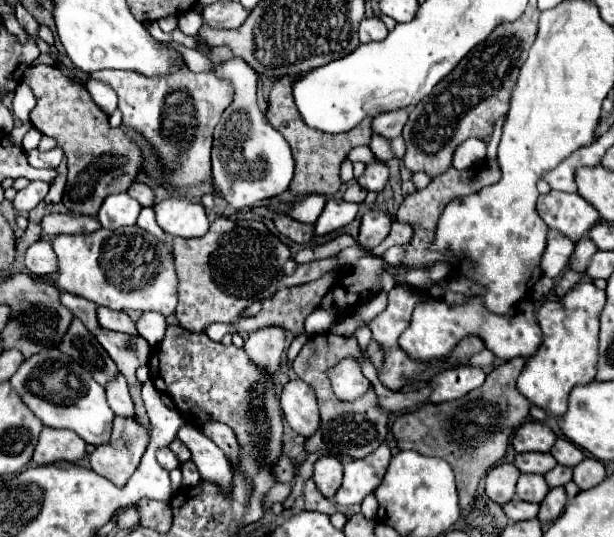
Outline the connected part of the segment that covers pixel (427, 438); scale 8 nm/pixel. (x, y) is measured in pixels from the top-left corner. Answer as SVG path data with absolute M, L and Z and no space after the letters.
M513 358L497 366L479 388L471 390L463 398L441 404L427 402L415 412L397 416L391 426L399 450L415 450L425 456L437 456L453 468L461 508L473 502L479 480L505 456L509 434L515 432L529 416L531 404L515 388L515 380L523 366L525 358Z

